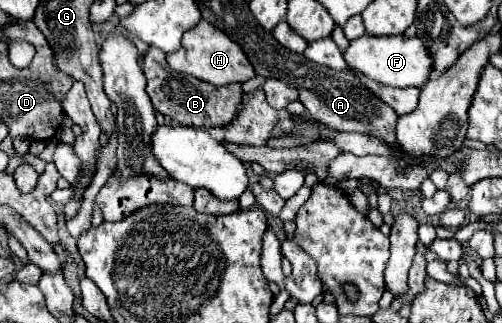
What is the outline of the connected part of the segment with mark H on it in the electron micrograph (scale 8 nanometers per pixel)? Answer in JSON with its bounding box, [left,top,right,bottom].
[167,21,255,85]

